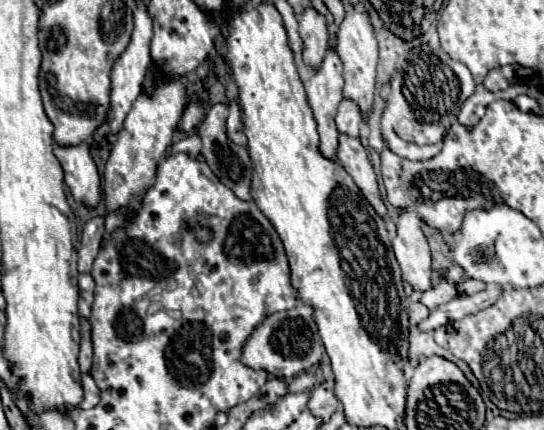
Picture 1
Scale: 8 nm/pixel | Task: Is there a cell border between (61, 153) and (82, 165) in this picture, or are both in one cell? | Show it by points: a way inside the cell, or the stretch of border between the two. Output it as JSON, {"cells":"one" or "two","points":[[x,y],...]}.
{"cells":"one","points":[[80,158]]}

